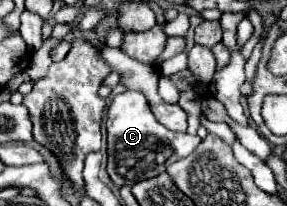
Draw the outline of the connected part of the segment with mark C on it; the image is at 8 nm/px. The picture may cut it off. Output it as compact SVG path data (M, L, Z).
M138 91L118 93L110 105L106 115L106 131L108 131L108 175L110 179L122 185L134 185L142 179L156 177L168 169L174 161L190 155L200 144L198 135L170 131L150 111L146 97Z

